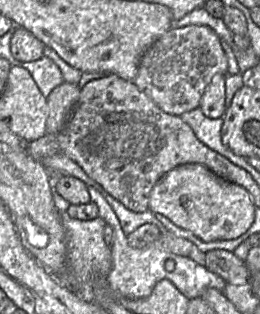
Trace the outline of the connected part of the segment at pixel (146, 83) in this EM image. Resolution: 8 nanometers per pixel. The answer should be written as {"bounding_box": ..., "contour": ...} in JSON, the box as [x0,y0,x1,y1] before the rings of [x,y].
{"bounding_box":[133,25,228,116],"contour":[[[204,25],[173,28],[144,53],[133,82],[161,110],[180,116],[200,105],[206,87],[216,75],[225,75],[228,58],[216,32]]]}

